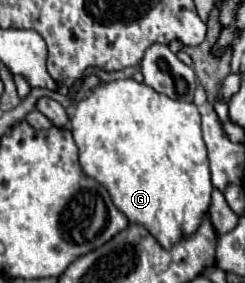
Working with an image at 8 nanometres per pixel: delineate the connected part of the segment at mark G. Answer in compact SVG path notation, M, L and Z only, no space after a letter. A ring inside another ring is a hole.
M118 79L108 85L96 85L86 99L76 105L70 119L74 143L80 151L80 165L86 175L96 179L114 199L114 205L132 223L142 223L162 247L172 247L182 235L192 235L210 205L208 151L202 139L200 113L194 103L174 101L152 87L134 79Z

